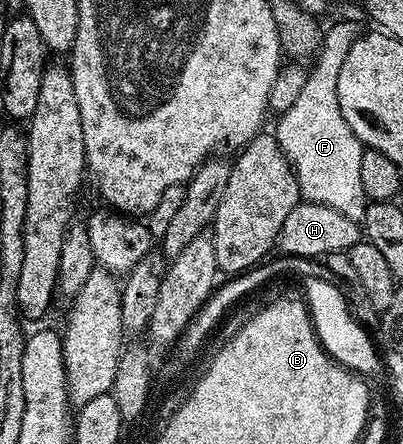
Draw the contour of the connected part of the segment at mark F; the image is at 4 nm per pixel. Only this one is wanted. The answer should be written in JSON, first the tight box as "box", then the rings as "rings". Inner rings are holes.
{"box":[274,19,368,222],"rings":[[[354,19],[340,21],[325,30],[323,45],[309,68],[305,88],[294,105],[277,118],[278,125],[274,128],[276,140],[295,170],[301,198],[328,205],[356,222],[363,220],[368,204],[361,177],[364,146],[342,115],[337,85],[339,70],[351,46],[365,31],[366,27]]]}

